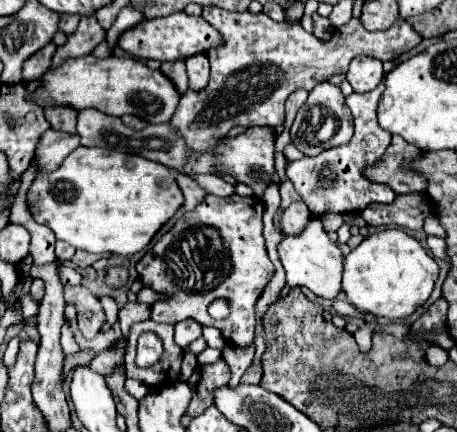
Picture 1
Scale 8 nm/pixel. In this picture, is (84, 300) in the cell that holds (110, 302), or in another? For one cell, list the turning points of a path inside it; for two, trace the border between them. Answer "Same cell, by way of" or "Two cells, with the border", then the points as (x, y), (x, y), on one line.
Two cells, with the border (99, 299), (100, 303), (102, 304), (102, 309), (104, 310), (107, 322)

